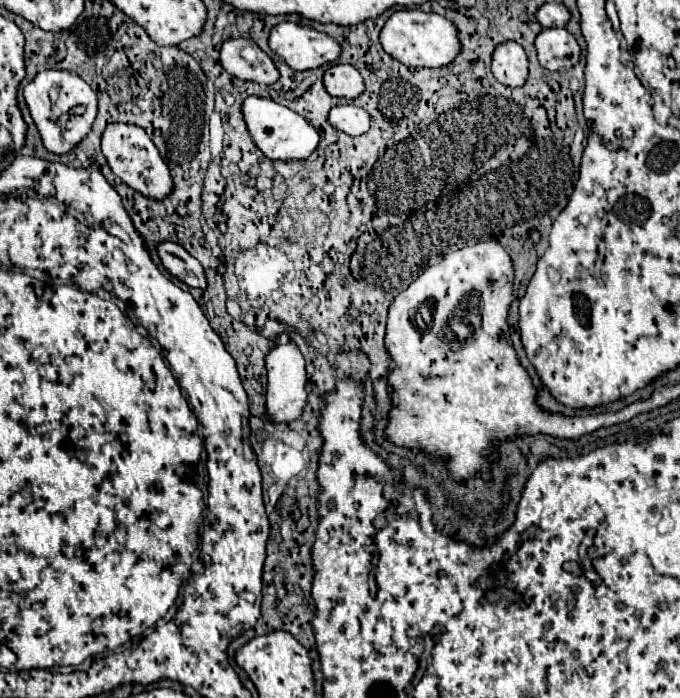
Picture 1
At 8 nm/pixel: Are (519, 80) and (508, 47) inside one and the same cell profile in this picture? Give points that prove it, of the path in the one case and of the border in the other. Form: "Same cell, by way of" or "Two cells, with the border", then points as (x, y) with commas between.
Same cell, by way of (511, 63)

